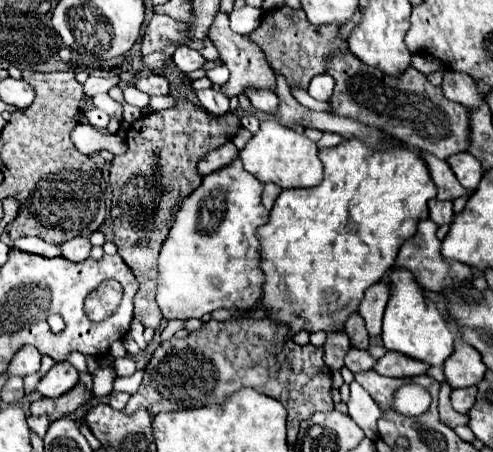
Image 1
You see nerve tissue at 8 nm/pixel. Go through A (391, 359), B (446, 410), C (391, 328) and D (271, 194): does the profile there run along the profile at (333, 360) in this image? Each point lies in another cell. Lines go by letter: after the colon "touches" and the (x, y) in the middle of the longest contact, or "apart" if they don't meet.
A: apart
B: apart
C: apart
D: apart

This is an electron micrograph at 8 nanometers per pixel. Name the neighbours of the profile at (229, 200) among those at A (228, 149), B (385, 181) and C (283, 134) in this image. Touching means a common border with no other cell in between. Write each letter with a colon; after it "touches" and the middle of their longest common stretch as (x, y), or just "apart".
A: touches (219, 167)
B: touches (260, 260)
C: touches (248, 171)

